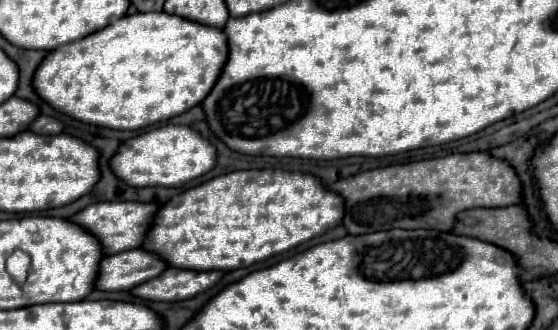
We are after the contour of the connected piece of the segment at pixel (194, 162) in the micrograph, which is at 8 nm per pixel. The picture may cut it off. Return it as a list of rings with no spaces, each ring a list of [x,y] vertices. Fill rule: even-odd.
[[[164,125],[124,141],[110,161],[114,173],[132,187],[182,187],[216,167],[216,147],[184,125]]]

